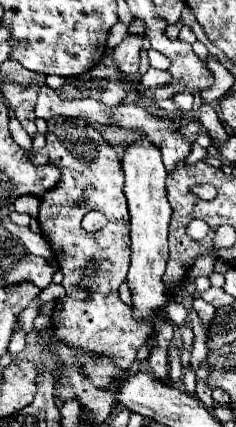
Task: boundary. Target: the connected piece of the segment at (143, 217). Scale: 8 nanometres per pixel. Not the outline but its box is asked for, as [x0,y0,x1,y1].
[122,138,174,382]

